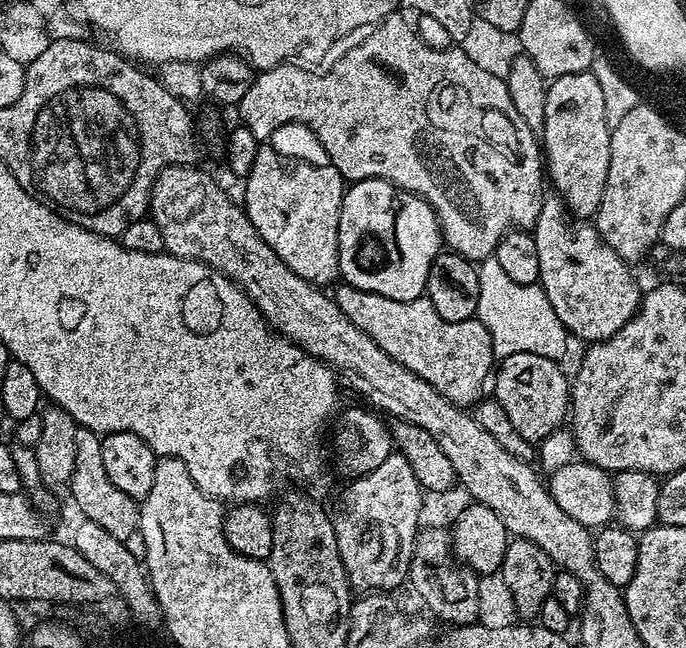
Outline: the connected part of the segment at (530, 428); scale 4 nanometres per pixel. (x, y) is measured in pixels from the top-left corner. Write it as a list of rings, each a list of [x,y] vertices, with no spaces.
[[[510,354],[499,361],[498,367],[494,372],[494,384],[496,380],[496,392],[494,399],[506,410],[506,415],[510,422],[514,422],[518,434],[522,438],[539,442],[546,439],[551,432],[557,431],[560,424],[565,423],[566,417],[570,412],[570,380],[564,377],[564,372],[560,369],[561,365],[550,358],[542,358],[542,354]]]

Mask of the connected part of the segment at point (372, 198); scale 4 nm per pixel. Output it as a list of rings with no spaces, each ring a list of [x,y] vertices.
[[[358,180],[344,194],[338,226],[338,250],[343,283],[353,284],[358,290],[394,298],[398,302],[419,300],[428,286],[430,266],[442,251],[440,223],[434,210],[421,196],[402,192],[385,180]]]

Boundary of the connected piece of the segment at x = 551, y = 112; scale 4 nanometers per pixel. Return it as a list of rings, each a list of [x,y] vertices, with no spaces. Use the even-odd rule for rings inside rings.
[[[592,71],[566,74],[548,84],[546,118],[542,133],[542,156],[546,161],[546,176],[554,187],[555,195],[563,200],[569,213],[576,218],[595,217],[606,190],[606,174],[610,174],[610,138],[612,128],[606,118],[606,98],[598,78]]]

